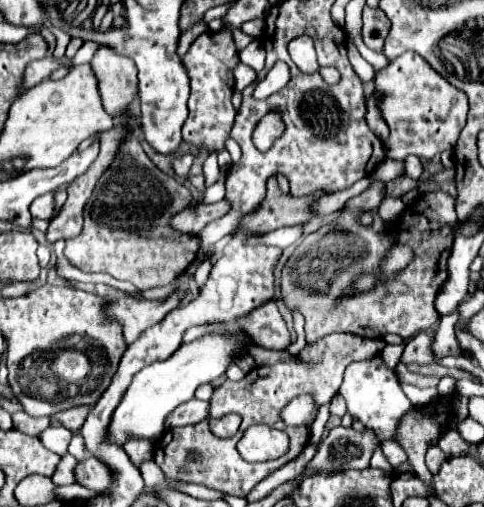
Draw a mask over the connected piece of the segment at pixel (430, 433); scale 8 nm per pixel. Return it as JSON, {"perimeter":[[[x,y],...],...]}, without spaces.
{"perimeter":[[[441,395],[437,401],[425,405],[425,407],[411,407],[399,421],[399,427],[397,427],[397,443],[403,447],[403,451],[407,453],[407,457],[411,459],[411,465],[417,473],[417,477],[425,483],[427,491],[433,489],[433,475],[427,471],[425,467],[425,451],[431,443],[435,443],[443,433],[449,431],[449,425],[451,425],[451,419],[455,415],[455,409],[453,409],[453,395]]]}

